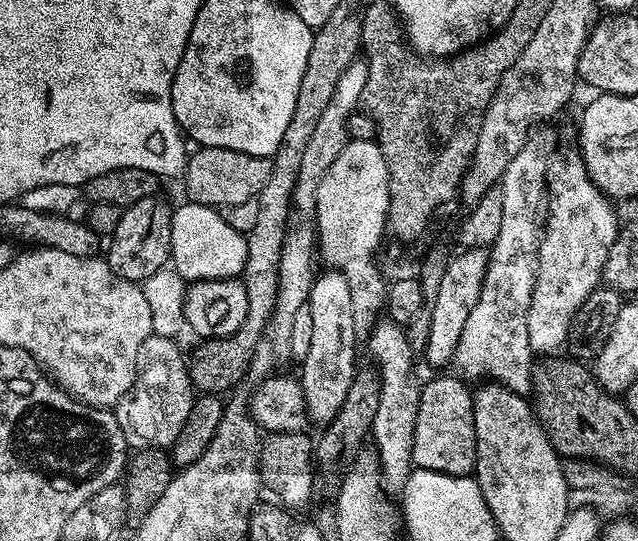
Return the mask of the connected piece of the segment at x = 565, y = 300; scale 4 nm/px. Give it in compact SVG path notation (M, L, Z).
M573 157L570 163L556 168L551 179L551 194L547 199L547 214L543 219L543 234L537 244L537 276L533 286L533 300L527 309L527 333L531 349L541 357L553 357L569 342L569 326L577 310L584 305L587 297L598 290L605 271L607 253L617 239L619 222L613 212L614 204L589 179L585 164Z

